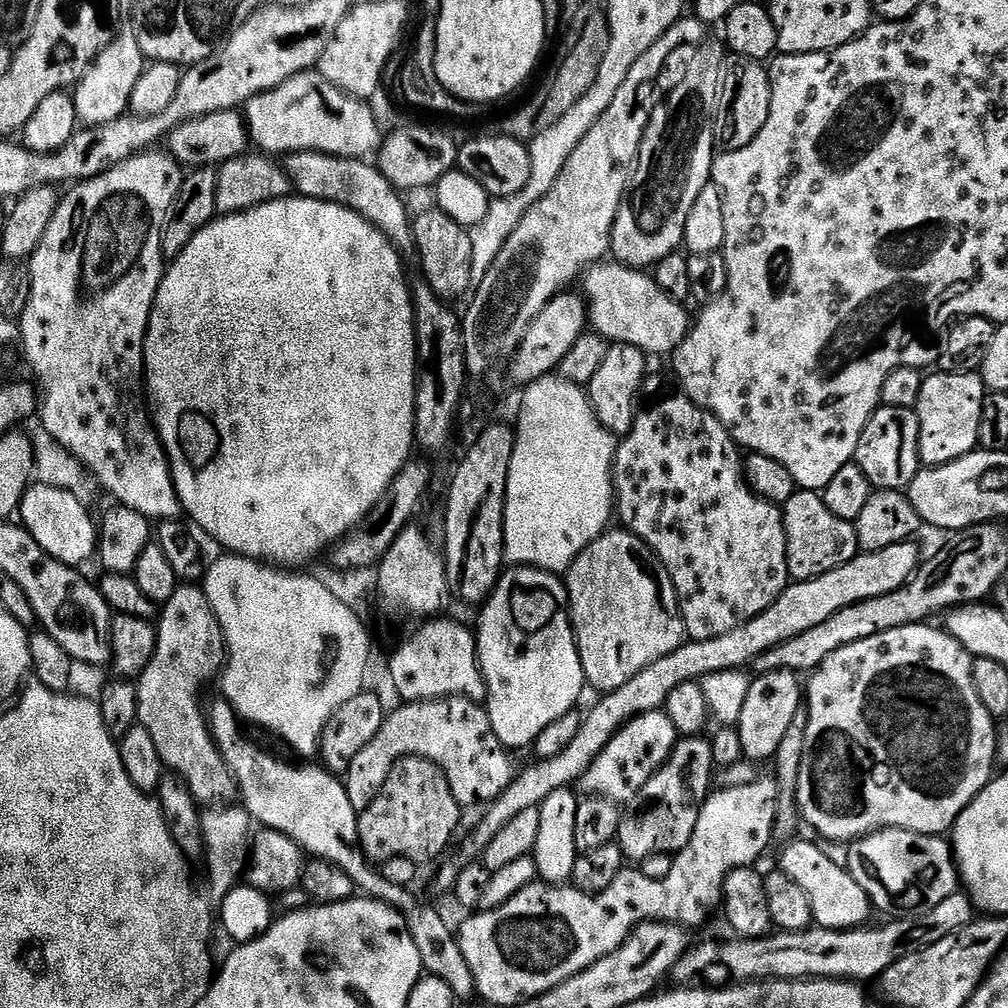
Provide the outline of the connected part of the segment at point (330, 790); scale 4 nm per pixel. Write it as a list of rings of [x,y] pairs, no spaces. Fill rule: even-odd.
[[[226,698],[219,699],[212,705],[207,705],[208,729],[230,774],[236,780],[239,799],[244,799],[244,811],[257,825],[278,830],[286,834],[286,838],[294,838],[294,842],[298,842],[298,846],[309,857],[342,866],[342,870],[350,874],[357,889],[367,899],[381,900],[391,908],[398,909],[410,926],[410,934],[414,938],[414,946],[418,946],[424,972],[447,982],[450,990],[454,990],[457,1001],[464,1002],[471,996],[475,997],[477,990],[474,974],[470,974],[470,966],[466,966],[457,933],[444,921],[443,914],[435,912],[430,905],[423,904],[412,888],[386,882],[379,867],[355,843],[348,844],[348,840],[356,842],[360,839],[360,818],[350,802],[350,794],[346,794],[343,779],[319,763],[304,762],[299,768],[296,764],[283,764],[278,757],[263,752],[254,741],[247,740],[243,730],[236,725],[238,717],[232,703]]]

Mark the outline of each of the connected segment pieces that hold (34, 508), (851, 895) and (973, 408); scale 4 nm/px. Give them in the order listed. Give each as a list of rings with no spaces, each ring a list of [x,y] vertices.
[[[36,482],[21,498],[18,520],[50,558],[79,569],[84,566],[80,564],[86,563],[91,556],[93,559],[98,552],[98,524],[88,511],[89,505],[80,502],[70,490],[58,489],[51,482]]]
[[[793,839],[781,847],[784,849],[780,852],[780,864],[778,864],[778,868],[779,871],[785,872],[795,884],[802,886],[802,890],[810,902],[810,910],[812,911],[815,927],[838,930],[839,928],[858,928],[867,925],[873,919],[871,916],[874,915],[874,909],[872,899],[866,894],[866,890],[862,890],[862,886],[858,886],[858,882],[849,874],[847,868],[834,866],[821,853],[816,842],[800,839]]]
[[[942,372],[936,376],[929,375],[922,386],[922,394],[914,409],[920,423],[920,463],[933,468],[946,462],[954,462],[954,458],[962,458],[966,454],[977,451],[978,422],[982,422],[982,402],[986,395],[984,380],[974,372]]]

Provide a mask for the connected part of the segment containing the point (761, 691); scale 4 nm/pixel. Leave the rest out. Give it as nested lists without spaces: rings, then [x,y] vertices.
[[[788,670],[761,672],[755,678],[757,680],[752,685],[747,685],[738,723],[742,750],[749,761],[771,761],[787,728],[790,727],[790,722],[794,719],[794,714],[798,714],[802,706],[802,680],[797,673]]]

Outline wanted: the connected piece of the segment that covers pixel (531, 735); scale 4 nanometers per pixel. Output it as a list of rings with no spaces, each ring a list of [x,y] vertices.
[[[509,567],[479,612],[480,625],[474,628],[476,658],[488,687],[486,707],[490,726],[494,726],[494,734],[498,734],[505,749],[535,745],[538,734],[542,734],[550,722],[577,707],[576,703],[586,689],[582,658],[572,629],[572,617],[568,615],[565,581],[557,573],[544,572],[540,568]]]

